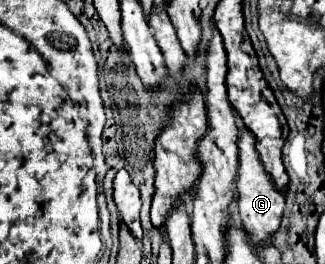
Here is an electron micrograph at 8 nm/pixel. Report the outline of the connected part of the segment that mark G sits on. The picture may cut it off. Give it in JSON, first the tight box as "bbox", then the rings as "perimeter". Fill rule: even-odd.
{"bbox":[236,114,284,248],"perimeter":[[[236,114],[240,136],[238,136],[238,156],[240,156],[240,166],[238,166],[238,200],[240,200],[240,218],[242,226],[250,232],[250,242],[258,248],[264,242],[268,242],[270,234],[274,234],[280,226],[280,218],[284,212],[284,194],[274,186],[272,176],[264,170],[264,164],[256,152],[256,138],[254,134],[244,126],[242,118]]]}

